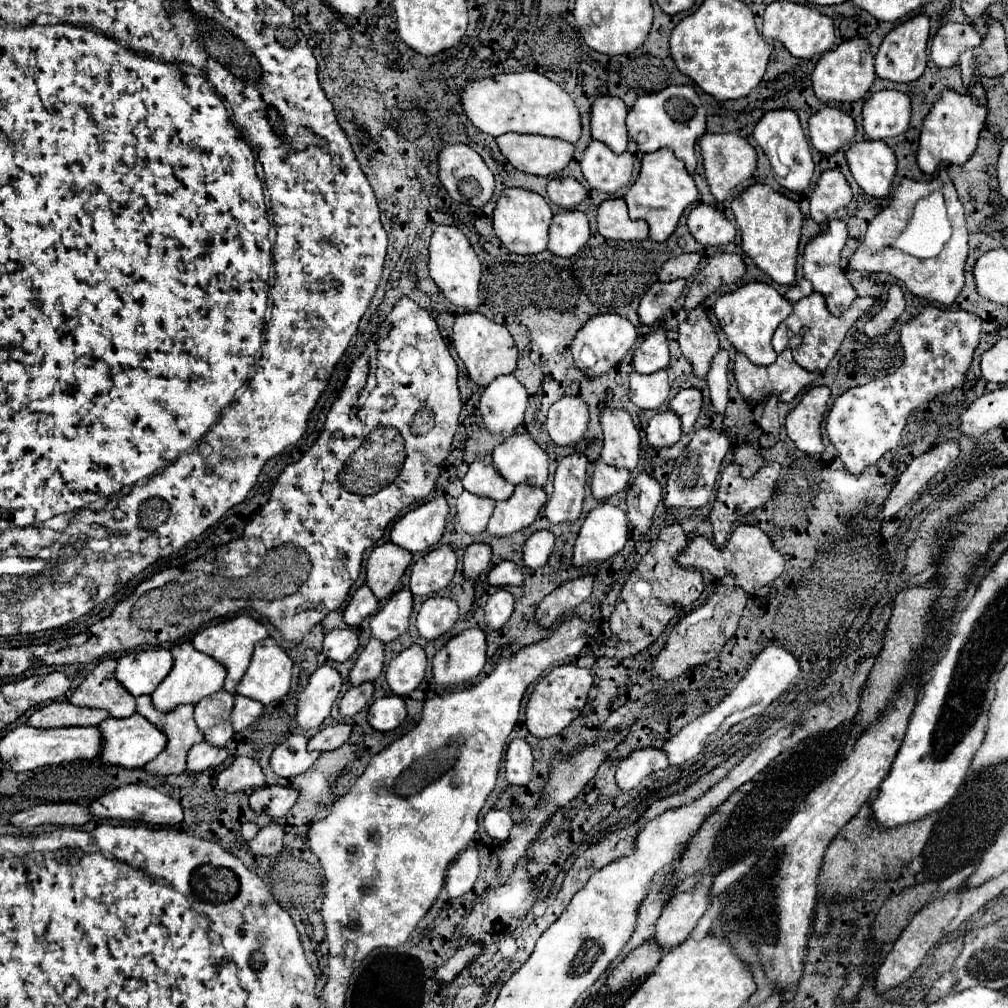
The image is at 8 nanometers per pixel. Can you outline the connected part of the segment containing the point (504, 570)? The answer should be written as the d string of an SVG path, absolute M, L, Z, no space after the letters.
M502 561L490 569L488 583L494 587L520 585L522 583L522 571L518 569L518 565L514 561Z

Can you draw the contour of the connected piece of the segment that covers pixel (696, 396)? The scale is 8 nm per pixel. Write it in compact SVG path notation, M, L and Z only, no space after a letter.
M696 387L680 389L672 399L670 399L670 409L676 411L682 419L682 431L688 433L698 419L700 407L702 407L702 393Z

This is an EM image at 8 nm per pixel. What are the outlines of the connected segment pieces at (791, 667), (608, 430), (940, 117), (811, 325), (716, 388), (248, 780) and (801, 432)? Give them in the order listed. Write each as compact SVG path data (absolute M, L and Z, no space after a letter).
M768 645L764 647L752 661L750 667L746 667L744 675L740 677L740 681L734 685L734 689L714 707L710 707L706 713L702 713L698 719L690 721L688 725L684 725L672 739L668 739L664 743L664 751L668 753L670 765L680 765L688 759L692 759L694 755L698 755L708 743L712 743L714 739L720 739L732 725L754 717L758 713L762 713L780 693L784 693L790 683L794 683L794 679L800 673L800 665L794 659L792 653L784 651L782 647L776 645Z
M604 409L600 413L600 425L604 431L602 461L632 471L640 457L640 435L630 413L624 409Z
M976 81L968 93L956 93L952 89L944 89L940 99L932 105L930 113L924 117L920 143L918 143L918 167L932 175L940 161L950 161L954 165L966 163L978 145L978 133L986 121L986 91Z
M814 291L812 295L808 295L808 297L800 299L798 303L794 303L794 311L790 313L790 317L786 317L786 319L778 325L778 329L776 329L776 333L774 333L774 339L772 339L774 351L776 351L776 353L782 353L784 347L786 347L786 343L790 341L790 337L794 337L802 327L808 327L808 331L804 333L802 345L798 345L798 347L792 351L792 353L794 353L794 361L796 361L800 367L808 369L808 371L824 371L824 369L828 367L828 363L832 361L832 357L838 353L838 349L840 349L840 345L842 345L846 333L850 331L850 327L872 307L872 303L874 303L872 297L858 297L858 299L850 305L848 311L844 311L840 317L834 317L834 315L828 313L828 309L826 309L824 295L820 295L820 293Z
M720 349L718 355L714 355L706 381L710 387L714 409L718 413L724 413L726 403L728 403L728 351L726 349Z
M240 755L234 759L234 763L220 771L218 775L218 787L228 793L238 793L244 789L256 789L264 787L264 771L258 765L256 759Z
M812 387L802 401L786 415L786 431L788 437L796 443L796 447L808 455L824 453L822 443L822 419L828 407L830 389L828 387Z

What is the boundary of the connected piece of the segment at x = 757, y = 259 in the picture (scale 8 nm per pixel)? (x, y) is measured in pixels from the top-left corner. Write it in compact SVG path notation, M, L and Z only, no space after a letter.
M754 183L744 189L734 201L732 211L742 231L742 249L752 261L768 273L776 283L790 285L796 277L796 257L802 229L802 213L794 199L774 191L770 185Z

